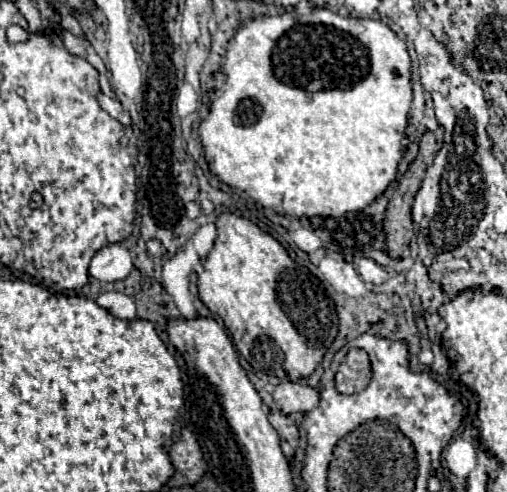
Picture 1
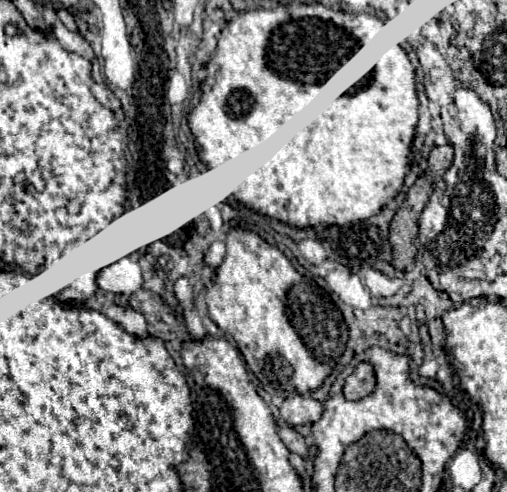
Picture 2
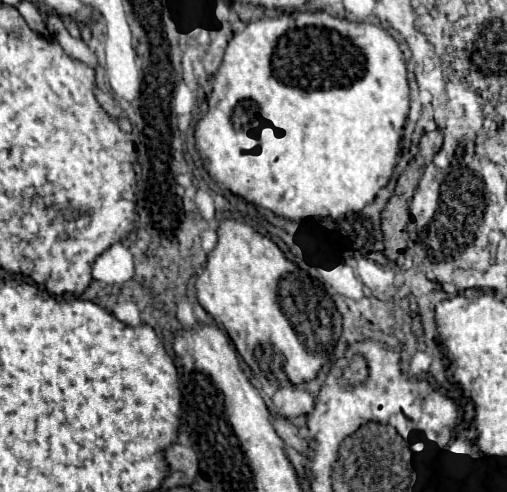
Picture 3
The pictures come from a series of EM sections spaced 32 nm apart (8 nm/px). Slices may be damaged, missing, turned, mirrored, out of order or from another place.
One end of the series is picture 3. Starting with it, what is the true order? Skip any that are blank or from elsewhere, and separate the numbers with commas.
3, 2, 1

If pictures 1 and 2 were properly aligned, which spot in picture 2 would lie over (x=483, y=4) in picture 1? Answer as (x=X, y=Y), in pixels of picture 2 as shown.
(x=490, y=14)

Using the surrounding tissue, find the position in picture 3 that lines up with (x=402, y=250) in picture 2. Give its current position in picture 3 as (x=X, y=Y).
(x=395, y=239)

